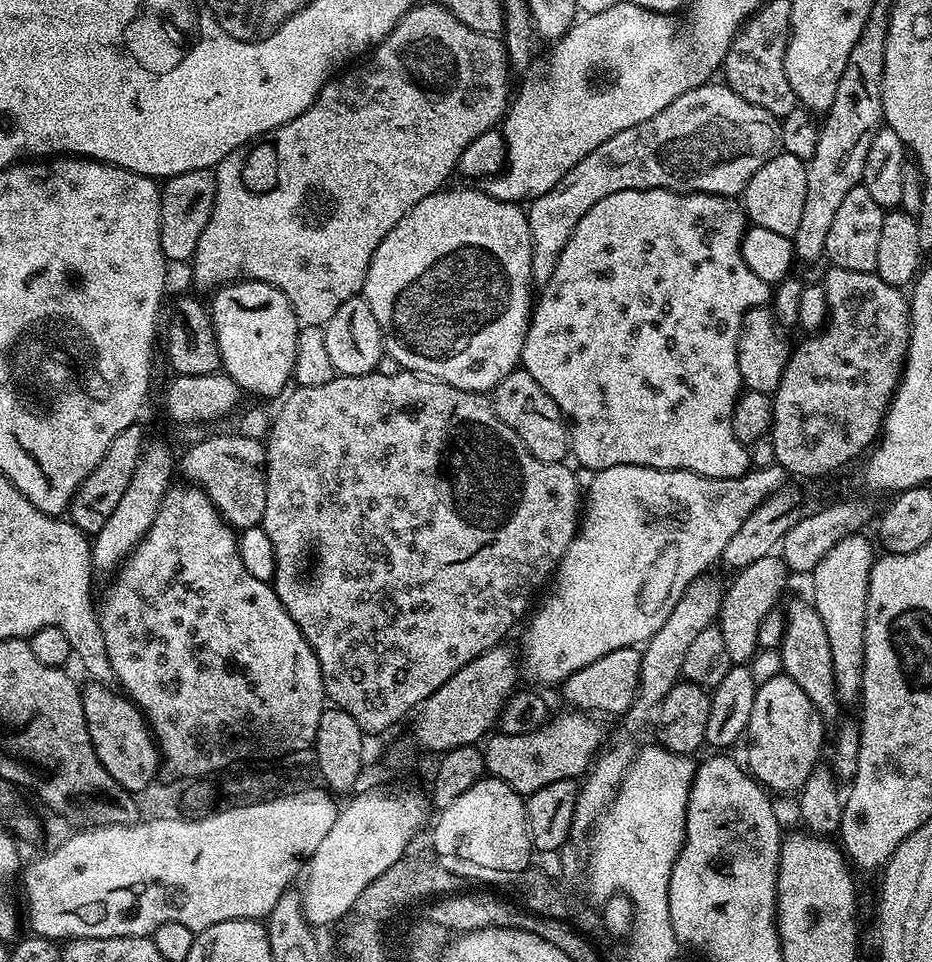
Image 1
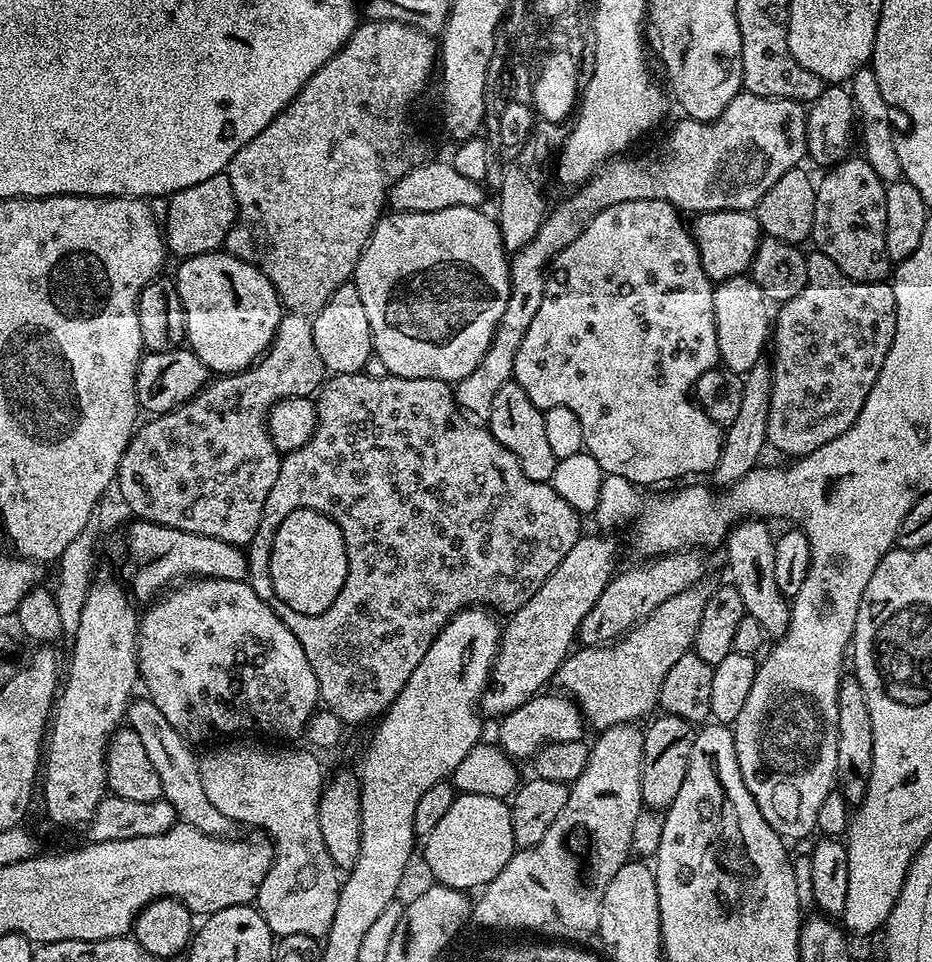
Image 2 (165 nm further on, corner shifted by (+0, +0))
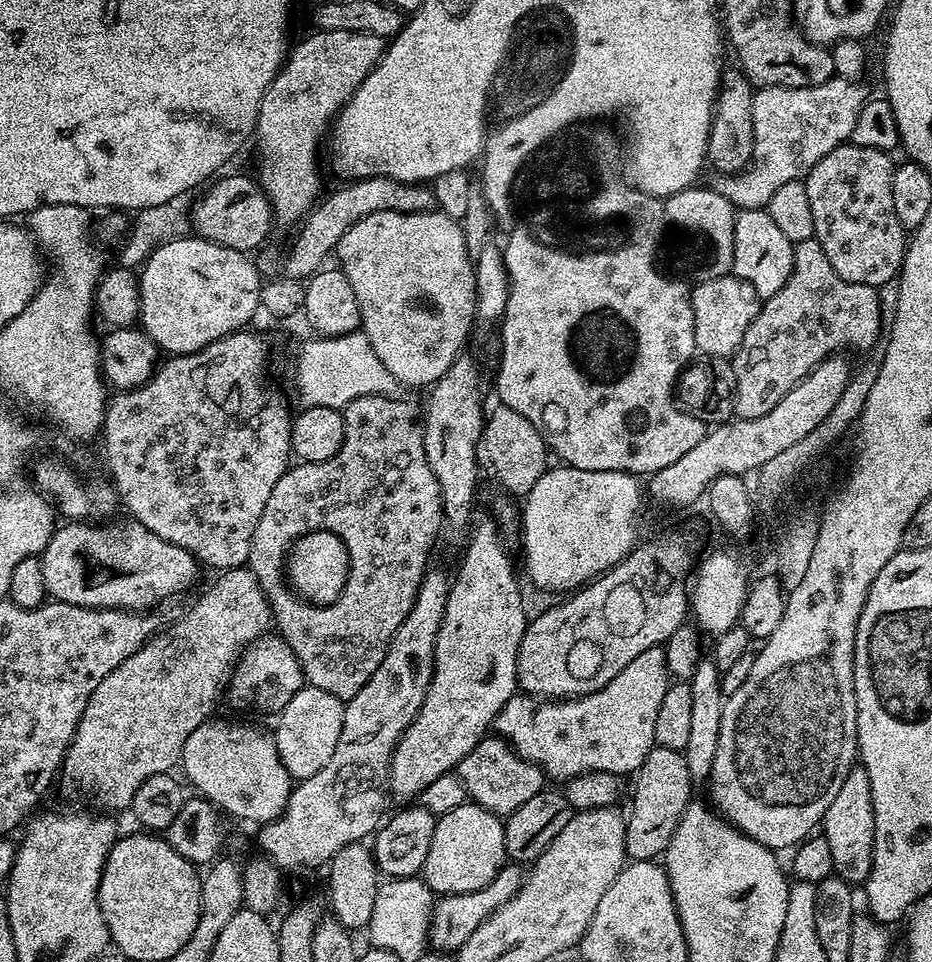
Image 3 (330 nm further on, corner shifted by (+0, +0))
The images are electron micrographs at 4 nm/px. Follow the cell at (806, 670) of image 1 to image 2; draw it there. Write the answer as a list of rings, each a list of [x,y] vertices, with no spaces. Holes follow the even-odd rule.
[[[747,518],[733,524],[722,551],[728,555],[728,572],[732,575],[730,584],[738,590],[738,594],[742,594],[745,613],[762,622],[765,637],[779,638],[788,632],[792,606],[789,597],[784,596],[779,590],[777,579],[774,578],[774,550],[777,537],[764,524],[767,523],[760,518]]]

